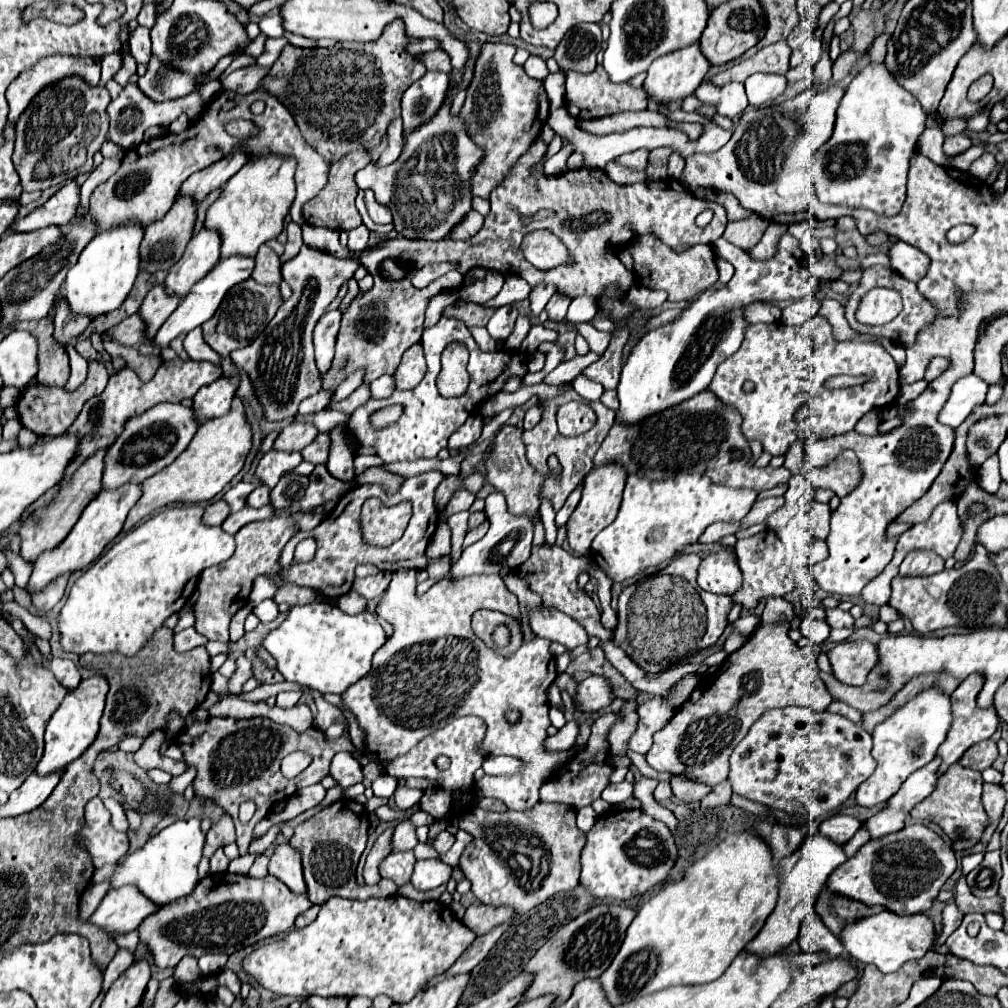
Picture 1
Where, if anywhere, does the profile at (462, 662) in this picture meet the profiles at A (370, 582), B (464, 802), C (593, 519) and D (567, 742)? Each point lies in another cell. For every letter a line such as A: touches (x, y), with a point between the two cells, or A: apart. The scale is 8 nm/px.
A: touches (388, 585)
B: touches (473, 715)
C: apart
D: touches (553, 753)

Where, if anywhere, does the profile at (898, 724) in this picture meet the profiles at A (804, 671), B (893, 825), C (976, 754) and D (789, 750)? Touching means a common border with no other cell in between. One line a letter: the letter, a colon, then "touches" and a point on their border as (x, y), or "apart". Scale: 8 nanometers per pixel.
A: apart
B: touches (909, 775)
C: apart
D: touches (874, 758)

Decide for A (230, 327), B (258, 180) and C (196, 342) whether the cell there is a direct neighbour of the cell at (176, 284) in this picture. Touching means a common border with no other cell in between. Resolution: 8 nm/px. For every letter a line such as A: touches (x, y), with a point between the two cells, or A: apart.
A: apart
B: touches (219, 240)
C: apart

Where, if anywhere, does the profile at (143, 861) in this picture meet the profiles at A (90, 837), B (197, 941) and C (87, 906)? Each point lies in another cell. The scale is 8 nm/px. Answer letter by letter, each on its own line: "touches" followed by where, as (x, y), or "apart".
A: touches (112, 864)
B: touches (181, 896)
C: touches (101, 882)

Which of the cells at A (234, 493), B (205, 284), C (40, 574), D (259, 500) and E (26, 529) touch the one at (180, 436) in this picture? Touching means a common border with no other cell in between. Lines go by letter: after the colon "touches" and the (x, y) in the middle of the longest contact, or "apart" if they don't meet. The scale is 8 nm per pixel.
A: apart
B: apart
C: touches (122, 485)
D: apart
E: touches (102, 470)

